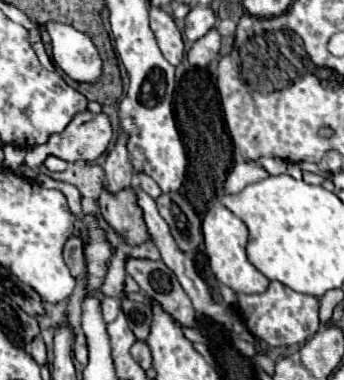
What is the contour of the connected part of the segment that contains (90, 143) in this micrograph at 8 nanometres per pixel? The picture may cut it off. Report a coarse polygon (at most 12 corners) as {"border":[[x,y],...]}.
{"border":[[77,113],[65,131],[27,149],[25,165],[49,155],[95,161],[111,141],[105,113]]}

